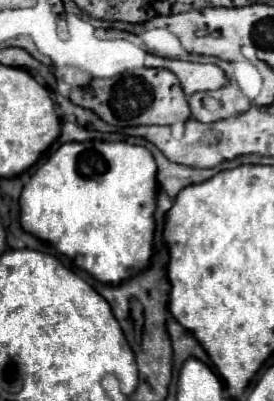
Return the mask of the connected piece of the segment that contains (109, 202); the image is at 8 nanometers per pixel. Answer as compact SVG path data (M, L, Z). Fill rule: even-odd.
M99 140L67 142L31 176L31 180L25 184L25 188L21 192L19 204L21 204L21 226L25 232L29 232L45 242L51 242L59 254L69 256L76 267L83 268L85 272L95 276L99 282L121 284L123 280L129 280L129 276L137 276L137 272L145 272L145 268L149 268L149 264L151 264L151 258L155 252L153 240L155 240L155 228L157 228L155 218L153 218L153 212L157 208L157 164L145 146L135 146L135 144L127 144L127 142L99 142ZM81 256L87 258L89 264L81 264Z

